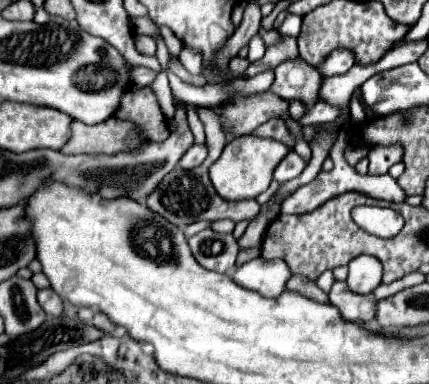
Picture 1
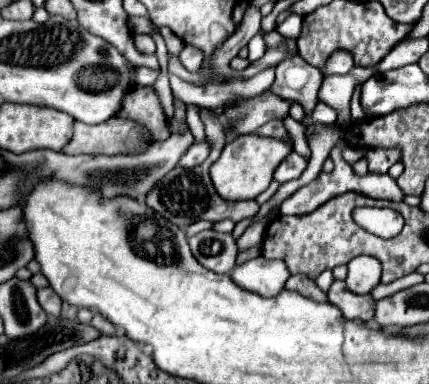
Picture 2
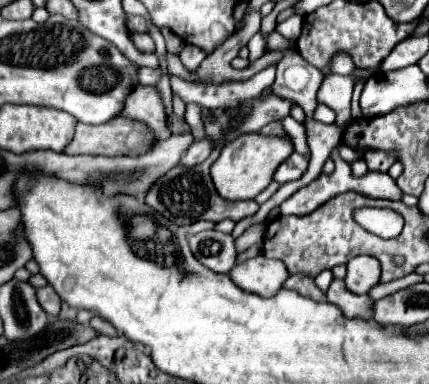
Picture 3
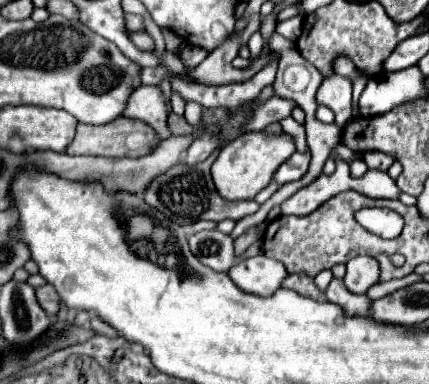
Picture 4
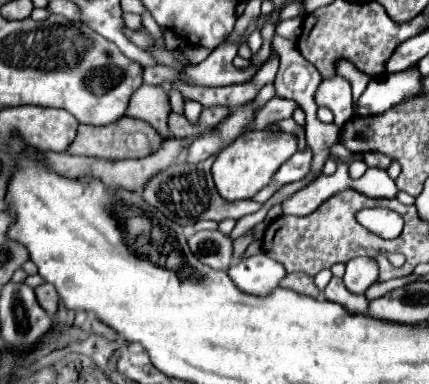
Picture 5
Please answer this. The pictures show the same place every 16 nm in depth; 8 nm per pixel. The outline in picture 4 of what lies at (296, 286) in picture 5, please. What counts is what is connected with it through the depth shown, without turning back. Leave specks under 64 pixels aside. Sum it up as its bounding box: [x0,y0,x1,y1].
[282,274,326,300]

